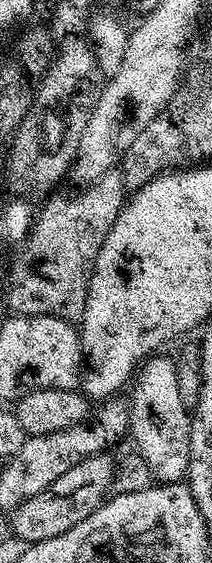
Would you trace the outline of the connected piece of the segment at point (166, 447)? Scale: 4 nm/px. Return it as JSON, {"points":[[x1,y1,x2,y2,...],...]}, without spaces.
{"points":[[153,354,140,365,131,381,132,400,128,404,130,440,137,444,138,454,157,481,175,484,183,481,190,466,190,410,178,398,176,361,171,355]]}

